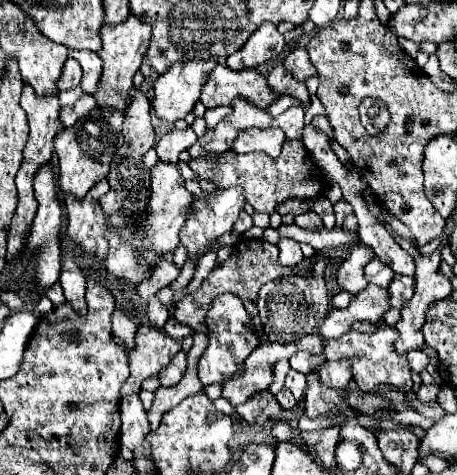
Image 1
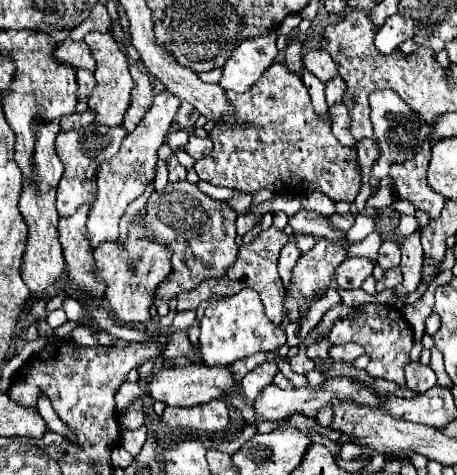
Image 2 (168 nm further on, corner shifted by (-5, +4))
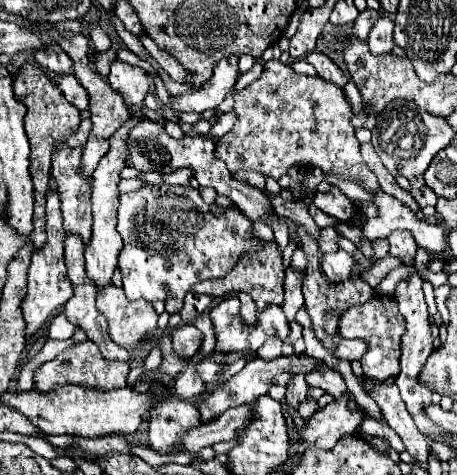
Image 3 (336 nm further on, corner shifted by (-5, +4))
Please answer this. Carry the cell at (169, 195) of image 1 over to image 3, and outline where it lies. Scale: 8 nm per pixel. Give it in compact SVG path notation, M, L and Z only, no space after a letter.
M108 284L104 292L98 292L96 306L108 320L110 338L126 350L140 348L158 330L158 314L152 304L128 300L124 290L114 284Z

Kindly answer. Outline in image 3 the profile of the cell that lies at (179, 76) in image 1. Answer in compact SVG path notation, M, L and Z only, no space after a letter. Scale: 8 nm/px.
M130 116L130 120L126 120L118 132L112 136L110 140L110 150L108 154L100 160L98 168L92 174L92 214L94 214L94 226L92 226L92 238L86 246L86 272L88 276L94 280L94 284L98 288L110 284L110 278L118 266L118 252L122 248L122 240L120 234L116 232L116 210L118 210L118 198L120 198L120 190L118 190L118 182L120 182L120 172L126 166L128 160L128 132L132 126L136 126L142 118L138 116Z

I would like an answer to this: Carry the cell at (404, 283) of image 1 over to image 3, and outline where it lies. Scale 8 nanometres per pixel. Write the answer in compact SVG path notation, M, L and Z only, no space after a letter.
M388 254L388 256L384 256L382 260L376 260L376 262L372 264L370 272L366 272L362 278L376 290L376 288L380 286L380 282L382 282L394 268L398 268L398 266L402 266L402 262Z

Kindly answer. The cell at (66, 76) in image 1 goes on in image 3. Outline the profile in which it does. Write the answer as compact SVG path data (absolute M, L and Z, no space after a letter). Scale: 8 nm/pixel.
M72 74L60 76L58 86L60 86L62 94L66 96L66 100L72 102L76 108L80 108L80 110L88 108L88 94L84 92L84 86L76 80L76 76L72 76Z

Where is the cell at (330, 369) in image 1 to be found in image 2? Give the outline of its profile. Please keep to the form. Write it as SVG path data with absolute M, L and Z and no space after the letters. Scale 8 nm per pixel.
M344 344L344 346L332 346L330 348L330 356L336 362L340 362L340 360L354 362L362 354L364 354L364 348L360 344Z

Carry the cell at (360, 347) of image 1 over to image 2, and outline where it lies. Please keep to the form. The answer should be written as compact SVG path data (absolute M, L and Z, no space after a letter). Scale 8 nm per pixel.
M364 304L358 308L358 314L354 318L340 318L334 322L330 330L330 342L332 344L346 344L356 342L364 346L370 364L366 372L374 378L392 380L400 386L404 386L404 364L410 360L410 350L414 346L414 334L412 326L404 318L402 310L390 304Z

